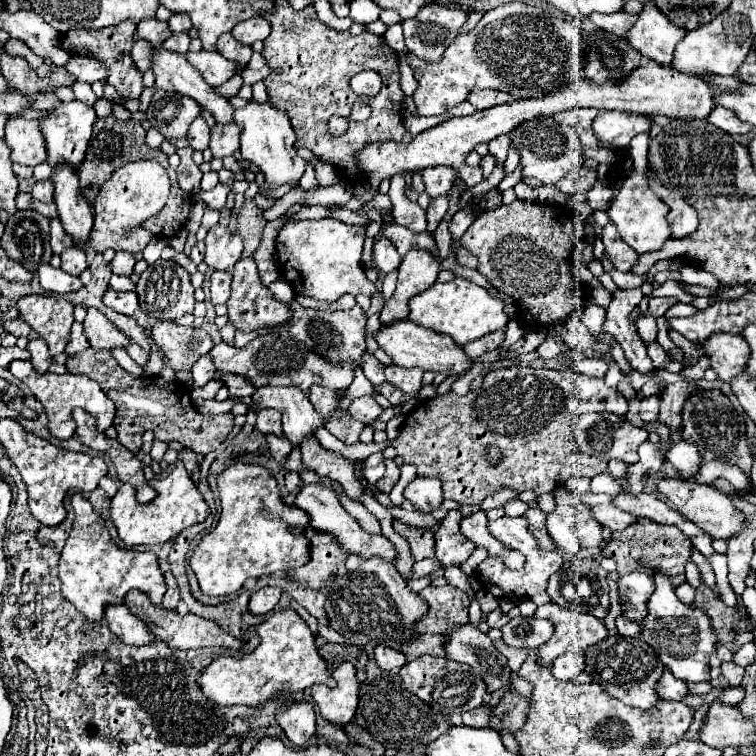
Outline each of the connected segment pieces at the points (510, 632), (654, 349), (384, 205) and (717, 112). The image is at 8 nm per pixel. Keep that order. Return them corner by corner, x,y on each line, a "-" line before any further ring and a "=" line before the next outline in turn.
515,617
507,625
503,625
503,641
509,647
525,647
537,649
539,645
547,643
553,635
553,623
547,619
535,617
=
655,341
655,343
651,343
651,345
647,347
647,351
649,351
649,357
651,357
651,361
653,361
653,367
655,367
655,369
663,369
663,367
665,367
665,359
667,359
663,347
=
378,193
370,202
363,206
363,209
366,211
373,209
390,210
392,208
390,204
391,202
387,194
=
717,105
707,119
709,119
715,127
723,129
723,131
729,133
729,135
745,135
745,133
749,133
749,131
753,129
753,125
743,123
731,109
725,109
725,107
721,107
721,105

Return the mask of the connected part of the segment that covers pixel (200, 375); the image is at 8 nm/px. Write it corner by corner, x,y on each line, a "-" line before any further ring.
209,355
201,357
201,359
193,365
191,373
193,373
193,379
195,379
195,387
203,387
205,383
209,383
209,381
213,381
213,379
221,379
221,371
213,365
213,359
211,359

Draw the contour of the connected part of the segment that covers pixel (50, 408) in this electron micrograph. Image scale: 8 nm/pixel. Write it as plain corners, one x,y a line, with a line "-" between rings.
13,361
9,365
9,371
13,373
13,377
17,377
19,381
23,381
35,395
35,399
45,407
47,415
49,415
49,431
53,437
57,439
69,439
75,433
75,421
71,417
71,411
75,407
81,407
89,413
93,413
97,417
97,429
103,433
113,425
113,417
115,417
115,405
113,401
109,401
109,397
101,391
101,387
97,385
97,381
91,381
85,375
55,375
55,373
37,373
31,365
31,361

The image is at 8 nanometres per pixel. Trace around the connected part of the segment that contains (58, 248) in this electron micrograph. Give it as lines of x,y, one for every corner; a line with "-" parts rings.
58,216
50,220
50,245
54,254
60,255
64,249
62,244
65,232

